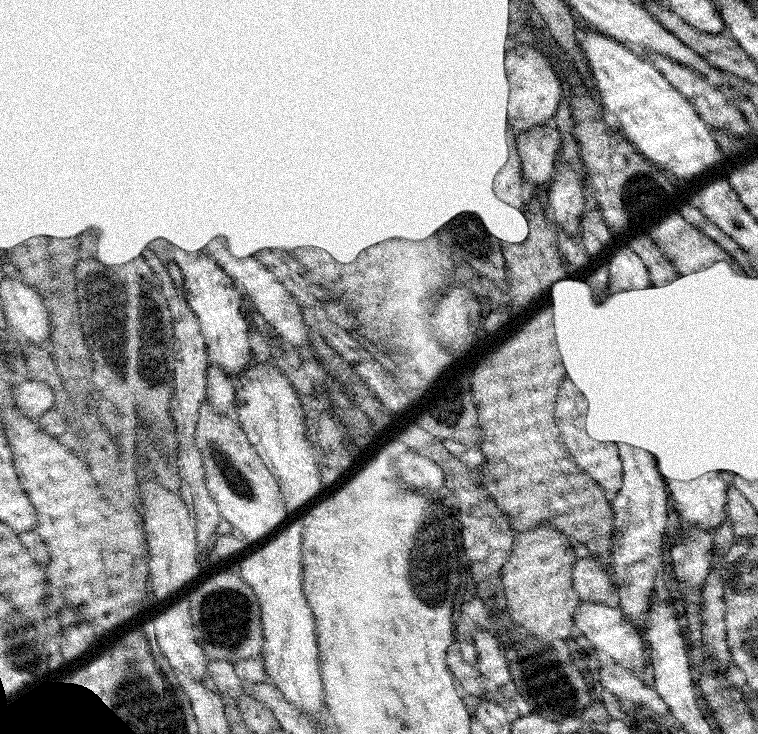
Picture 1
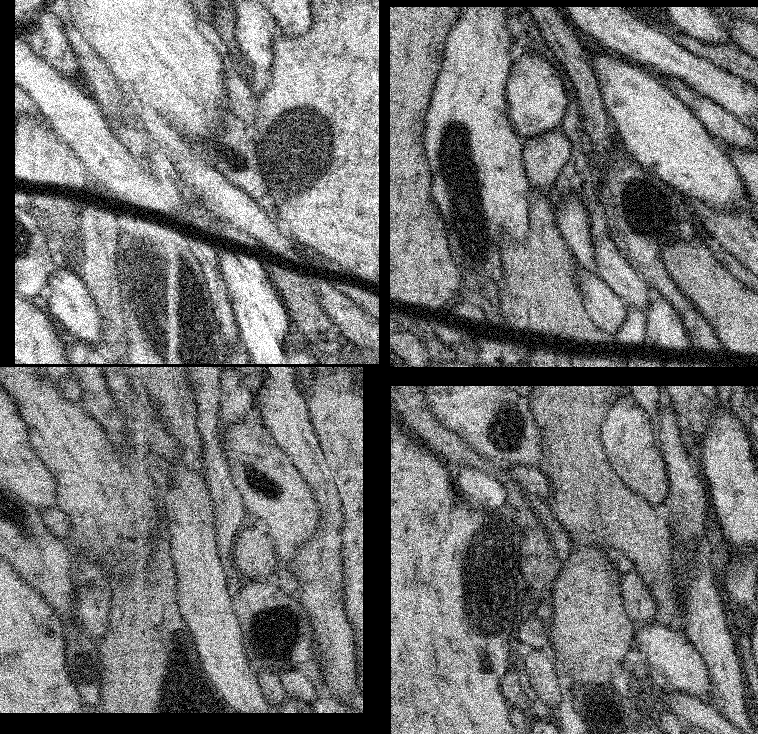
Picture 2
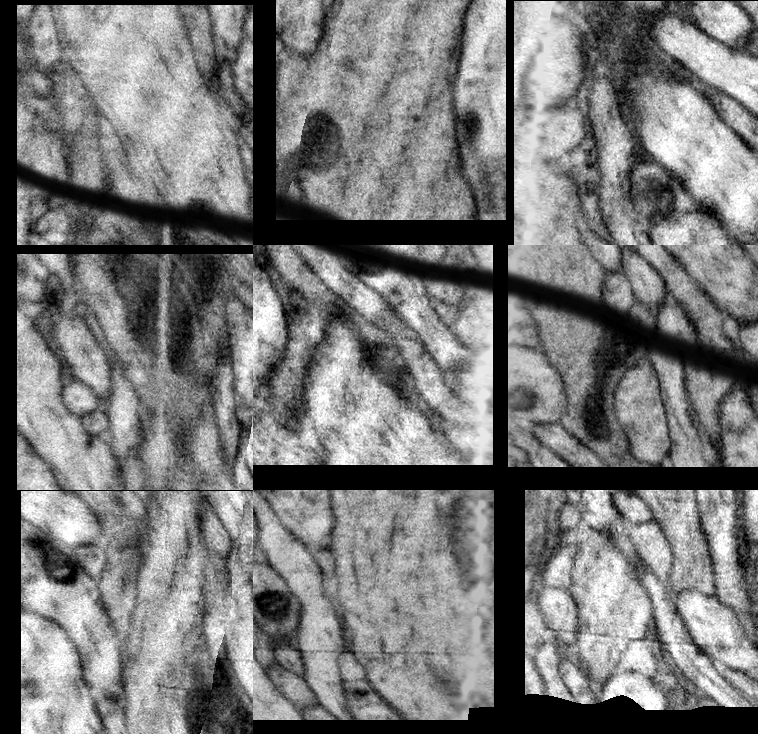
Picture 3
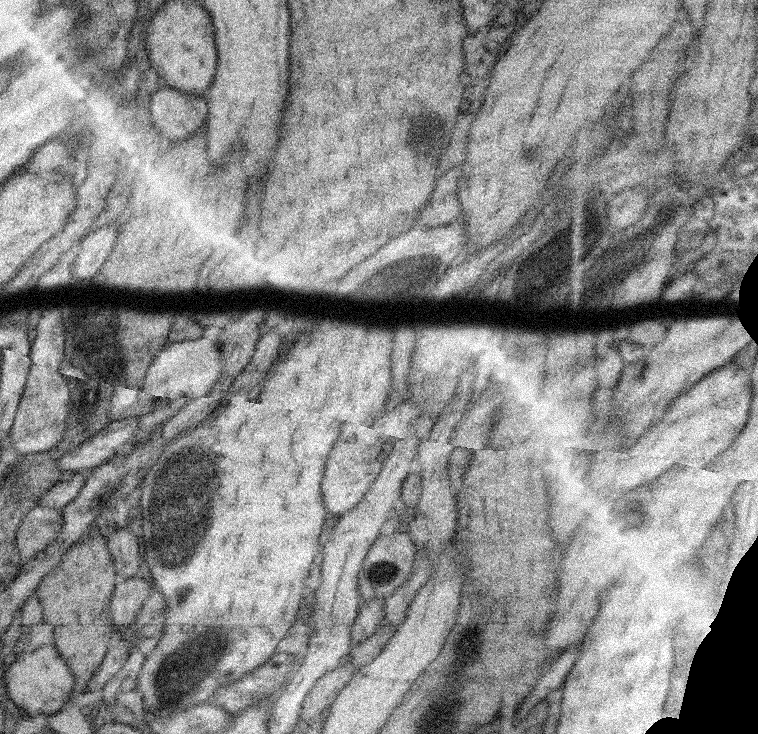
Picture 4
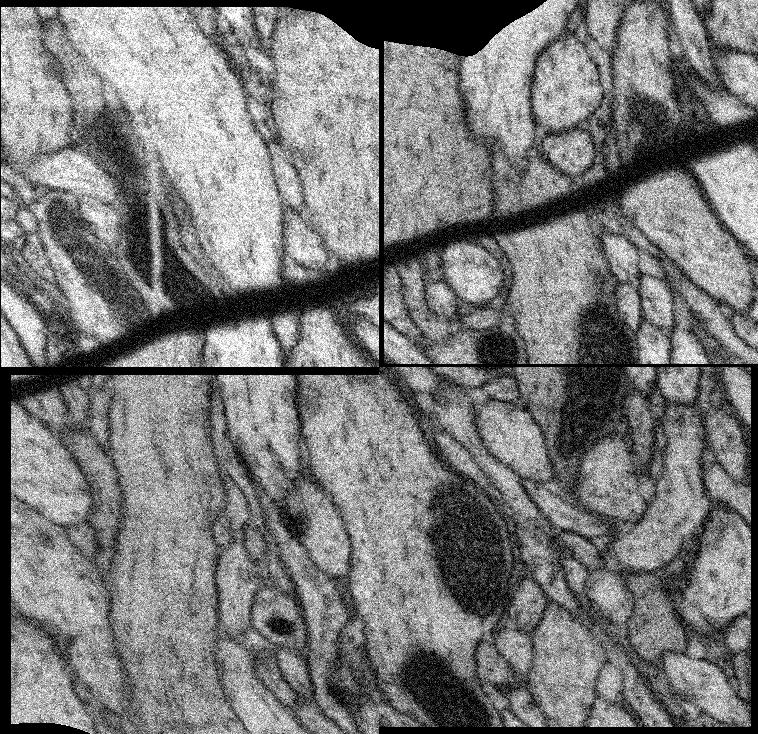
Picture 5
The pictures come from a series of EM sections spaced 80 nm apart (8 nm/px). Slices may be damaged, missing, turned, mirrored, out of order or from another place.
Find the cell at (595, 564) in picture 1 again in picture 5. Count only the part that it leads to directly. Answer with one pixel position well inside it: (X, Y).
(608, 592)

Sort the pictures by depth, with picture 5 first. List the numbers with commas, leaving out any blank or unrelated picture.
5, 4, 3, 2, 1

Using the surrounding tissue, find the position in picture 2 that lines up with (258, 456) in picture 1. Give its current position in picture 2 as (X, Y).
(276, 446)

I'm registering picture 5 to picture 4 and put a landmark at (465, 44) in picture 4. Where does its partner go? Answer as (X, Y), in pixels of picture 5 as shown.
(269, 64)

